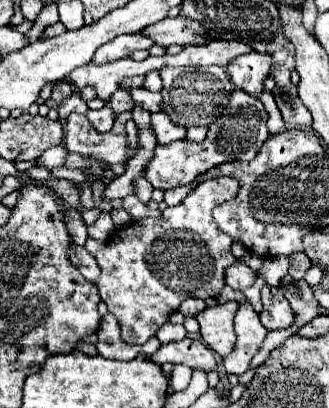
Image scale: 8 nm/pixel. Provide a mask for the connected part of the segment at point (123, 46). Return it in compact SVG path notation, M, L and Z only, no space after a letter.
M141 32L139 34L127 34L127 36L119 36L107 44L103 44L95 56L93 56L93 62L97 64L103 64L103 62L113 62L113 60L121 60L121 58L127 58L129 52L133 50L147 50L151 48L155 42L151 42L151 38L143 36Z

